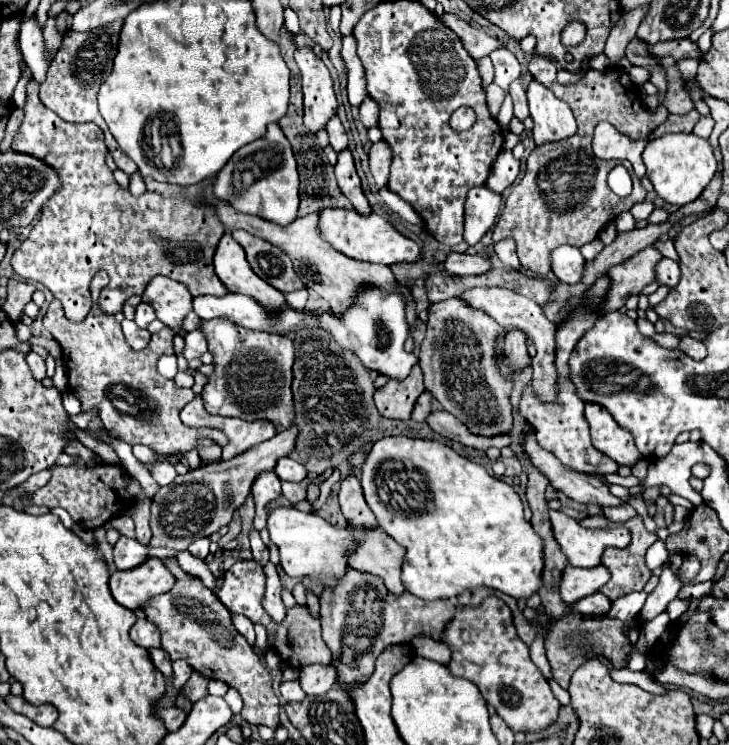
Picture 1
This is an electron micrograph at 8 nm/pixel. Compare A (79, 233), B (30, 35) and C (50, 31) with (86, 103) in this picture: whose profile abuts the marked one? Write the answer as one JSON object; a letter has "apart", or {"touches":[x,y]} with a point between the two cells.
{"A":{"touches":[73,122]},"B":{"touches":[46,72]},"C":{"touches":[59,47]}}

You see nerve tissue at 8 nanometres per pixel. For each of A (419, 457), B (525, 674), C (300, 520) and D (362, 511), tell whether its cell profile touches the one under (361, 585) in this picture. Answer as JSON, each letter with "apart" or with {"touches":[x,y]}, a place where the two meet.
{"A":{"touches":[427,599]},"B":{"touches":[449,623]},"C":{"touches":[338,582]},"D":"apart"}

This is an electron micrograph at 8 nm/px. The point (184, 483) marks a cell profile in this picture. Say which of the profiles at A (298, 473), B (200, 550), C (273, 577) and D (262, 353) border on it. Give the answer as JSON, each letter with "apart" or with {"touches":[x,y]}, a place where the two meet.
{"A":{"touches":[278,460]},"B":{"touches":[198,538]},"C":"apart","D":{"touches":[285,429]}}

